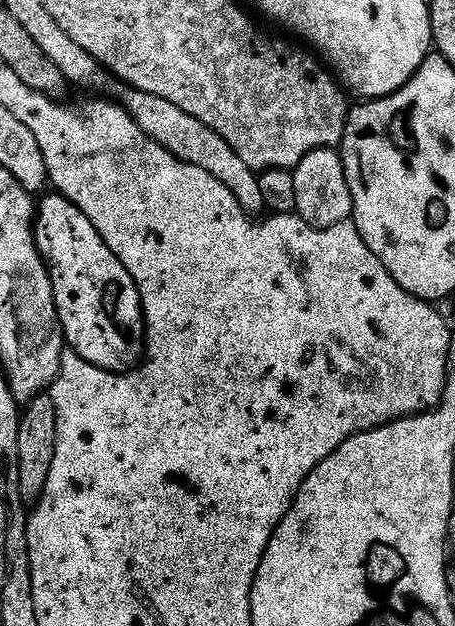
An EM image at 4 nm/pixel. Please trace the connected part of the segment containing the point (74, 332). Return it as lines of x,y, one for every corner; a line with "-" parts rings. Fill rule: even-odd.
58,193
44,194
37,203
35,221
35,244
41,257
47,263
47,272
53,281
53,297
57,305
57,317
63,326
66,346
74,354
80,355
102,371
127,373
140,366
145,355
145,324
143,322
143,302
141,293
129,277
129,269
117,261
113,249
105,245
101,233
93,229
93,221

